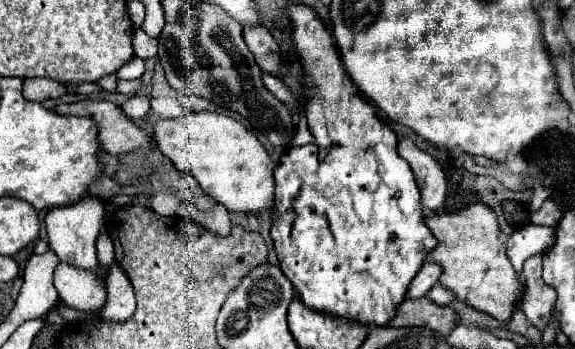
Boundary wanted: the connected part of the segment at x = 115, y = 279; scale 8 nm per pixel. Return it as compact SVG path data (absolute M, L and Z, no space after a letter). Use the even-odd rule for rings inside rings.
M115 263L107 275L107 303L101 311L101 317L113 323L121 323L129 319L133 311L135 311L133 287L123 269Z

